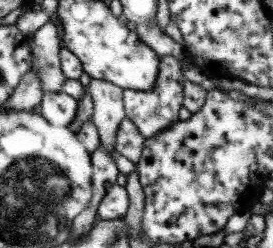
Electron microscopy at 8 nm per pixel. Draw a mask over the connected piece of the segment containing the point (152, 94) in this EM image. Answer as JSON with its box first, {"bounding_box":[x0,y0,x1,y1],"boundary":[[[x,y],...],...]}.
{"bounding_box":[122,55,183,137],"boundary":[[[171,55],[158,56],[158,67],[156,79],[149,90],[136,91],[132,89],[122,90],[123,112],[142,134],[142,137],[154,137],[171,123],[178,121],[178,109],[181,107],[183,98],[183,77],[181,65],[175,57]]]}

